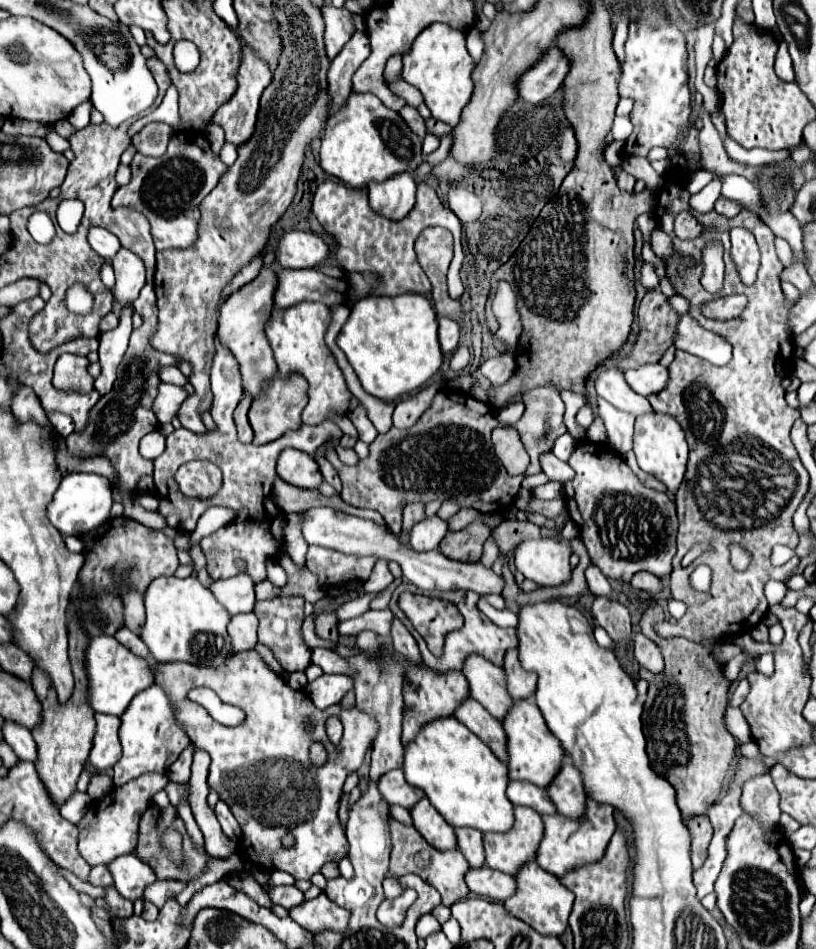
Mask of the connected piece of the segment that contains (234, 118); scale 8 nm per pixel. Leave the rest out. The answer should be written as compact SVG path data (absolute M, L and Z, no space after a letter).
M242 40L242 52L244 52L244 62L238 70L238 90L236 94L232 96L230 102L226 102L224 106L218 108L218 112L214 114L212 122L220 124L224 130L226 130L226 138L230 144L234 146L242 146L250 140L252 132L254 132L254 124L256 124L256 116L258 116L258 102L260 102L260 96L264 92L264 88L270 84L272 80L272 74L270 70L266 68L266 64L262 64L260 60L254 60L254 52L250 52L246 48L246 42Z

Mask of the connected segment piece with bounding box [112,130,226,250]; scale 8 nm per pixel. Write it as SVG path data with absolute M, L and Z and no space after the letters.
M180 130L170 138L168 150L162 158L136 154L132 164L132 178L126 186L120 186L112 198L112 206L128 206L148 216L156 250L166 248L190 248L198 238L200 202L214 190L220 176L226 172L226 164L212 152L210 142L200 132Z

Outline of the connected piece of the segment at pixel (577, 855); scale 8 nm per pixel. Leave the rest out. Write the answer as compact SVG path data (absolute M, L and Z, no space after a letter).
M588 800L586 806L586 814L584 814L584 822L574 822L562 814L554 814L554 816L544 816L544 838L540 842L538 848L538 856L536 862L550 874L562 878L566 872L572 872L574 868L582 868L586 864L594 864L598 862L604 852L606 846L616 830L614 824L614 808L610 806L600 806L594 804L592 800Z

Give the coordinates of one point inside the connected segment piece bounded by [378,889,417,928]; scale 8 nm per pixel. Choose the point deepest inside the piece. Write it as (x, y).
(392, 914)

